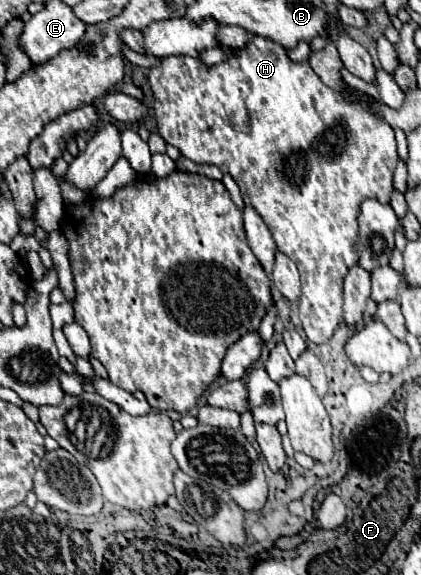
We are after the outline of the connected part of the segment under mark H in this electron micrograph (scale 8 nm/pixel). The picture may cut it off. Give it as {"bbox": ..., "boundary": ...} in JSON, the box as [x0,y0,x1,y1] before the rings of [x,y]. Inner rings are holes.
{"bbox":[149,37,399,345],"boundary":[[[255,37],[249,45],[245,45],[245,49],[241,53],[237,53],[235,57],[229,57],[227,61],[211,65],[211,67],[207,67],[201,59],[195,59],[189,55],[165,57],[159,67],[149,69],[149,85],[151,85],[153,95],[155,95],[155,117],[157,117],[157,129],[159,129],[161,137],[167,143],[175,145],[181,151],[181,155],[185,155],[187,159],[191,159],[195,163],[217,165],[223,173],[229,173],[237,181],[245,203],[249,199],[249,203],[255,207],[255,211],[263,217],[265,225],[269,227],[269,231],[277,243],[277,249],[281,253],[285,253],[291,261],[295,261],[299,275],[301,275],[301,285],[303,285],[303,293],[299,299],[299,313],[301,313],[303,329],[305,329],[309,341],[313,341],[317,345],[327,343],[331,339],[331,335],[335,333],[335,329],[339,327],[341,317],[343,317],[343,277],[359,261],[357,217],[361,211],[361,203],[365,199],[371,199],[371,197],[381,199],[381,203],[387,203],[389,195],[393,191],[393,171],[395,171],[395,165],[399,161],[393,129],[383,119],[377,119],[375,115],[371,115],[367,111],[365,103],[361,103],[361,101],[347,103],[341,97],[341,93],[329,89],[327,85],[321,83],[321,79],[317,79],[315,71],[309,67],[307,61],[293,63],[279,43],[267,41],[265,37]]]}

